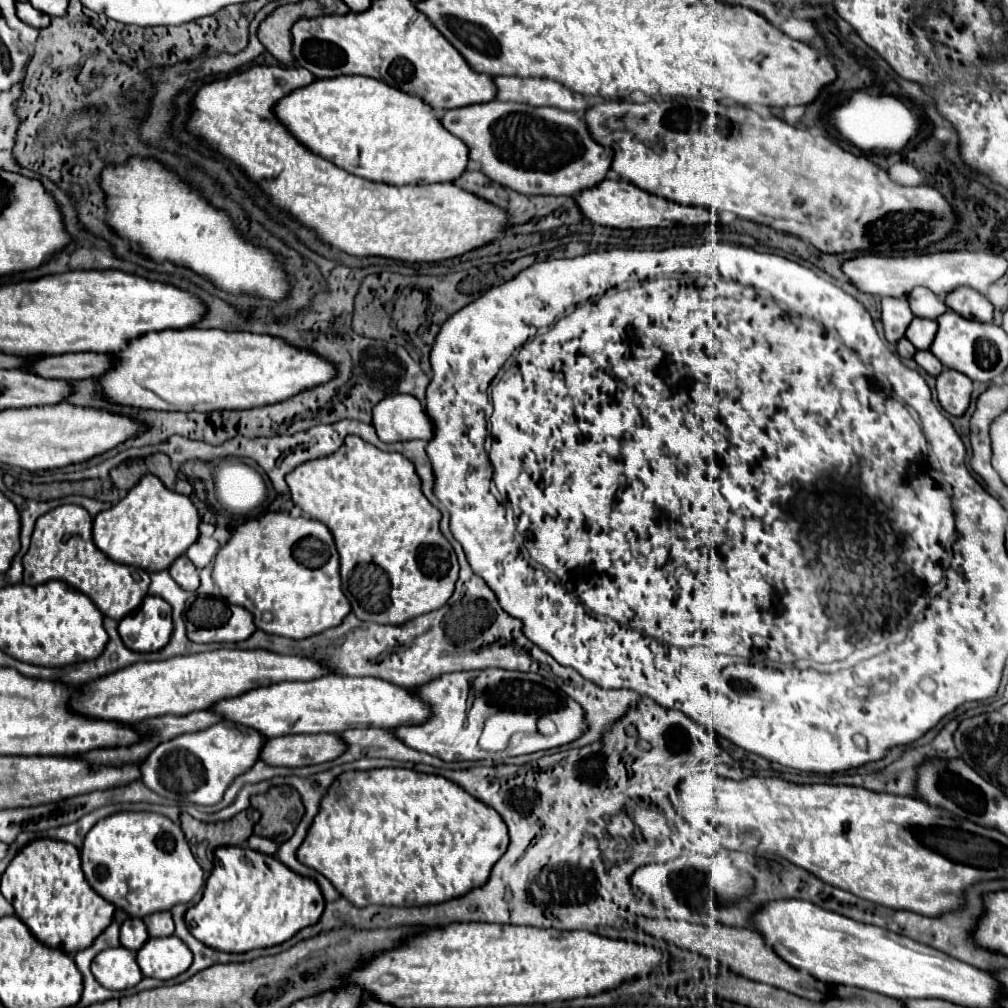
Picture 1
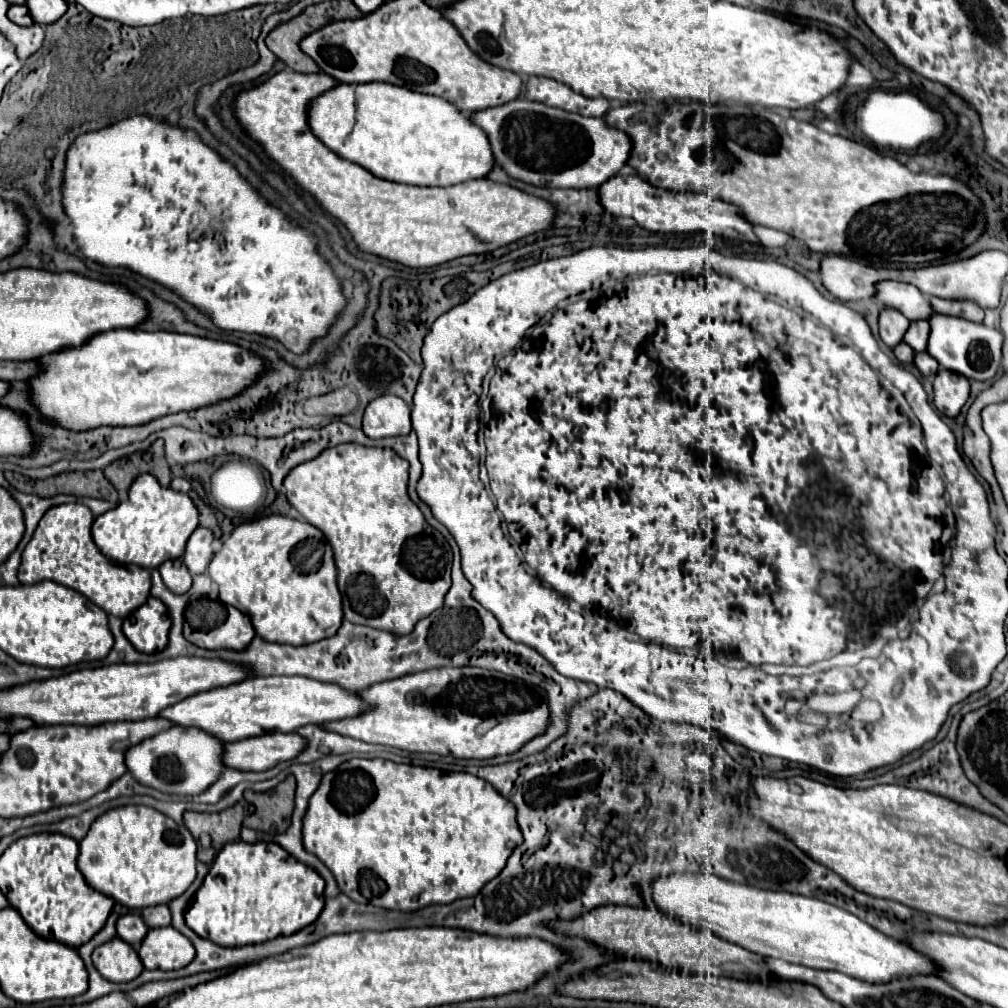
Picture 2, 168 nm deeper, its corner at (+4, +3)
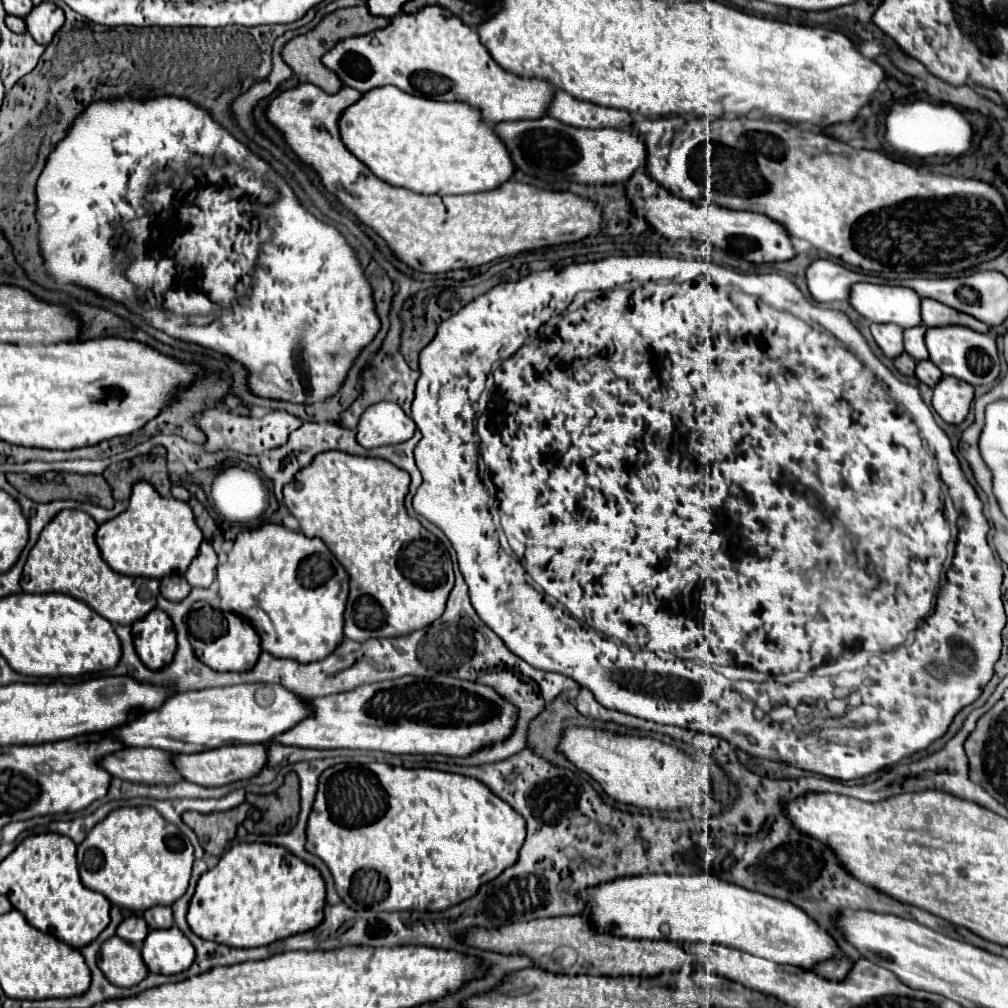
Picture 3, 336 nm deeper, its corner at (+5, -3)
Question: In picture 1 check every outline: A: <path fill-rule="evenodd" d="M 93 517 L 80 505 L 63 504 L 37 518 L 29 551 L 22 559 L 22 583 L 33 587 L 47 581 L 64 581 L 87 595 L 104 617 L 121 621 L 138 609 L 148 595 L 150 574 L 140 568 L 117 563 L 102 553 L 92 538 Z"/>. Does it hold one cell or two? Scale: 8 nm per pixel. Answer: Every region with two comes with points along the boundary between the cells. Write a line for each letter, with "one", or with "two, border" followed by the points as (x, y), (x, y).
A: one

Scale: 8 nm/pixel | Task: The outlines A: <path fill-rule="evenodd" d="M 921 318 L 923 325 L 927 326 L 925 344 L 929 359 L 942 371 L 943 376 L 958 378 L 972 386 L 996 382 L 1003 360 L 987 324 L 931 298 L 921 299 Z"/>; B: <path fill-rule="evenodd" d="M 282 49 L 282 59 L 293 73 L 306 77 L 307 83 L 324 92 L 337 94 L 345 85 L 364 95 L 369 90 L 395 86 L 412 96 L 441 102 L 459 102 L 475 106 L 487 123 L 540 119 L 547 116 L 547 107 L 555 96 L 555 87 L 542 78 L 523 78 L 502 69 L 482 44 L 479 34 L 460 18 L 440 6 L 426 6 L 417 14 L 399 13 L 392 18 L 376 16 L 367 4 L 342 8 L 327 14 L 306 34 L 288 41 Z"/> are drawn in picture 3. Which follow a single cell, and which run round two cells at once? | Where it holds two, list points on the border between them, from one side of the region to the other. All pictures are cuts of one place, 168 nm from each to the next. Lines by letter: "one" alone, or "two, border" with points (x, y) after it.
A: two, border (927, 327), (957, 324), (982, 333), (989, 333)
B: two, border (391, 18), (384, 27), (341, 39), (320, 59), (345, 84)

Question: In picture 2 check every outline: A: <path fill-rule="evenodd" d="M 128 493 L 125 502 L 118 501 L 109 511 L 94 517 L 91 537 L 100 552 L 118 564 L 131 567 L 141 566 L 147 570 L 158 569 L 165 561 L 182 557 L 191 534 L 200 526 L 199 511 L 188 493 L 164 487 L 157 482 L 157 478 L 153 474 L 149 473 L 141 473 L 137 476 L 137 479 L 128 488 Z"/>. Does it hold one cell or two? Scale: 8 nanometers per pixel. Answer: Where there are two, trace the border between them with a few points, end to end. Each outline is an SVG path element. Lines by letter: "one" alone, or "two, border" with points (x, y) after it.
A: one

